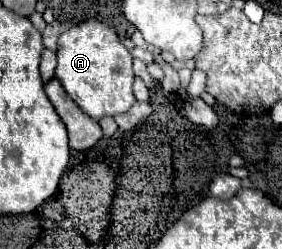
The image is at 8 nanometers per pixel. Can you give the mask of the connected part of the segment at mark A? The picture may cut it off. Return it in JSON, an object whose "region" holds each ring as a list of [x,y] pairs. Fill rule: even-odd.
{"region":[[[96,19],[82,21],[60,35],[56,77],[60,79],[66,93],[74,99],[74,103],[96,121],[108,115],[114,117],[126,113],[134,103],[132,55],[120,43],[114,29]]]}

